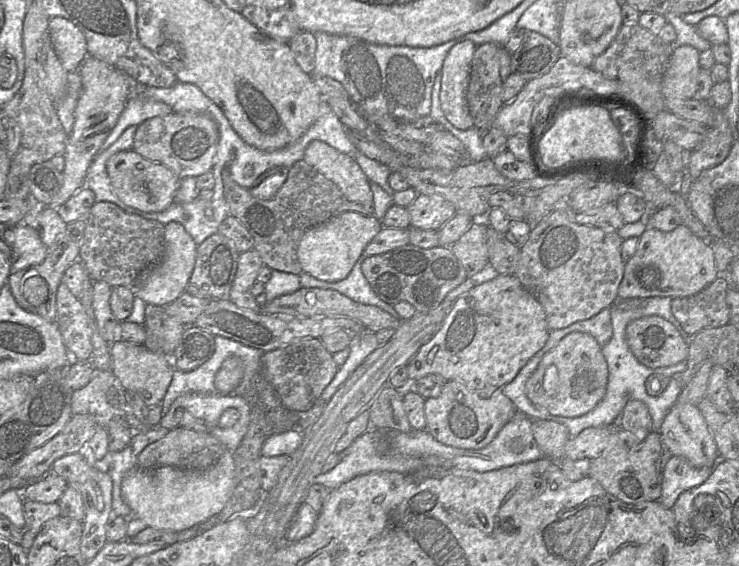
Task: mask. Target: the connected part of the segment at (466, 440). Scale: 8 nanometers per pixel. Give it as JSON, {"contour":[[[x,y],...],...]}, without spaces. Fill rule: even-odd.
{"contour":[[[445,381],[437,397],[424,401],[425,430],[437,441],[460,449],[479,449],[486,446],[498,431],[517,413],[517,409],[501,388],[490,387],[474,391],[458,381]]]}

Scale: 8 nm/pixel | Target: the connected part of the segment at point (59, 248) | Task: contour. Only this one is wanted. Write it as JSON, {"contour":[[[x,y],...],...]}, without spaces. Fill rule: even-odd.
{"contour":[[[79,219],[74,222],[68,223],[66,225],[66,229],[65,229],[64,233],[58,237],[58,239],[49,249],[47,249],[46,257],[41,263],[39,263],[35,266],[31,266],[29,268],[11,272],[9,274],[5,284],[7,284],[9,286],[10,292],[11,292],[15,302],[22,309],[24,309],[32,314],[38,315],[49,322],[55,322],[56,292],[57,292],[59,284],[61,283],[62,276],[63,276],[65,270],[72,263],[74,263],[75,261],[78,260],[79,248],[81,245],[81,240],[83,237],[85,226],[86,226],[85,219]],[[34,276],[39,276],[39,277],[43,278],[46,281],[47,286],[48,286],[47,300],[39,306],[33,306],[30,303],[28,303],[23,298],[22,292],[21,292],[22,283],[24,283],[26,279],[34,277]]]}

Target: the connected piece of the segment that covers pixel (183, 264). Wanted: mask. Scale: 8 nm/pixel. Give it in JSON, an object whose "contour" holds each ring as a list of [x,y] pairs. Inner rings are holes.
{"contour":[[[177,222],[164,225],[165,250],[162,259],[156,265],[148,268],[133,286],[134,295],[146,304],[166,306],[185,292],[196,259],[197,245]]]}

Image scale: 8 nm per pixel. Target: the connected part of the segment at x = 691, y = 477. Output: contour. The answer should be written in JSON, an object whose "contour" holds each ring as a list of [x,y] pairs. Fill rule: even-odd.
{"contour":[[[671,456],[663,470],[658,502],[671,508],[681,493],[701,485],[712,470],[712,467],[694,467],[681,456]]]}

